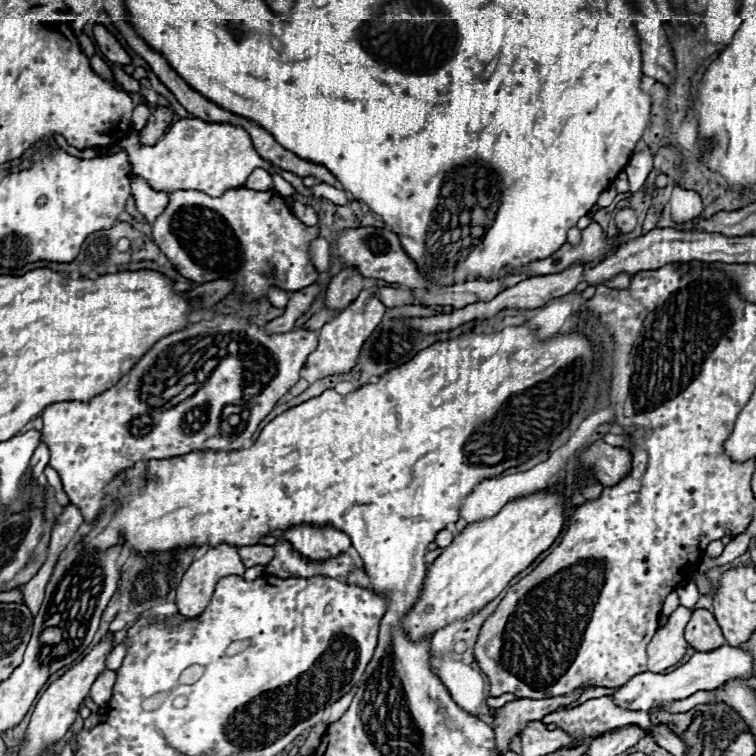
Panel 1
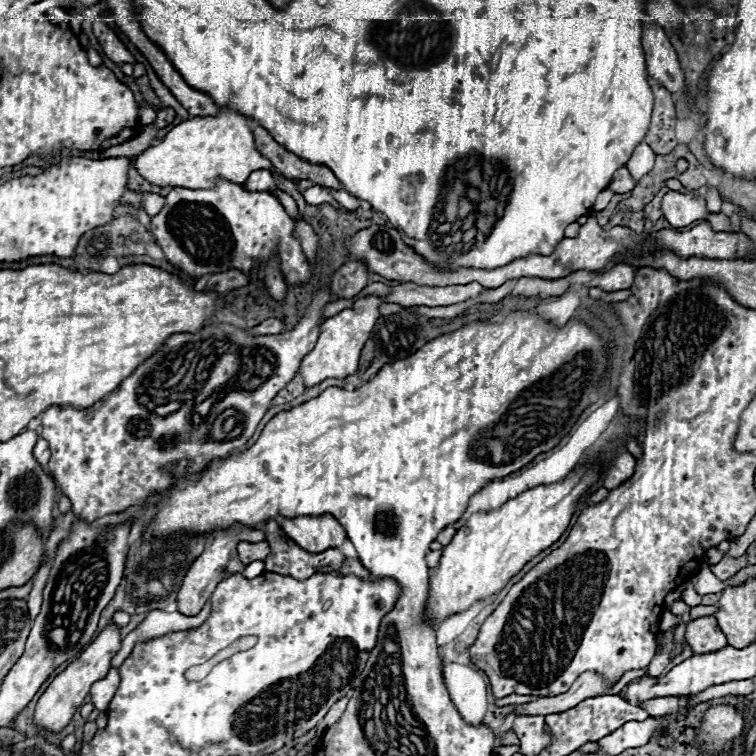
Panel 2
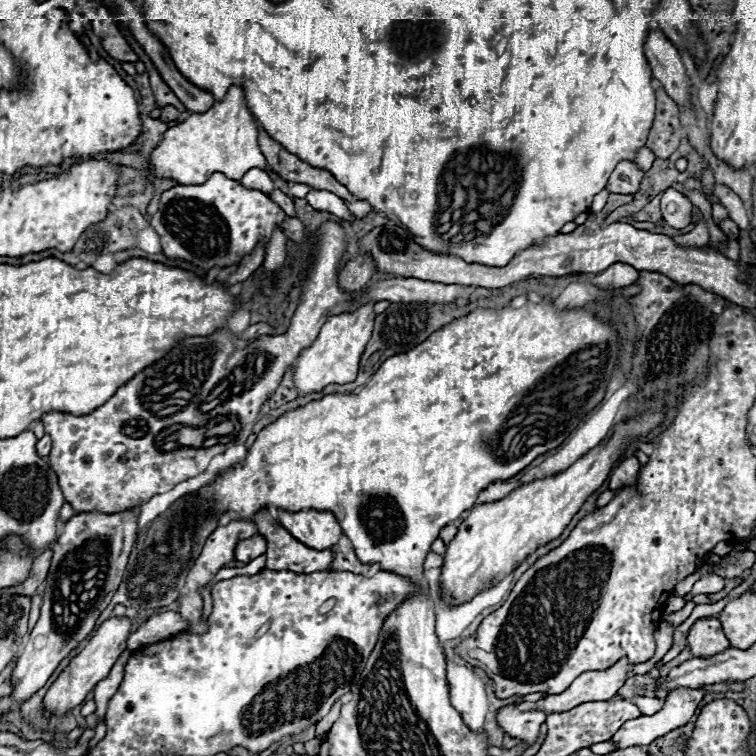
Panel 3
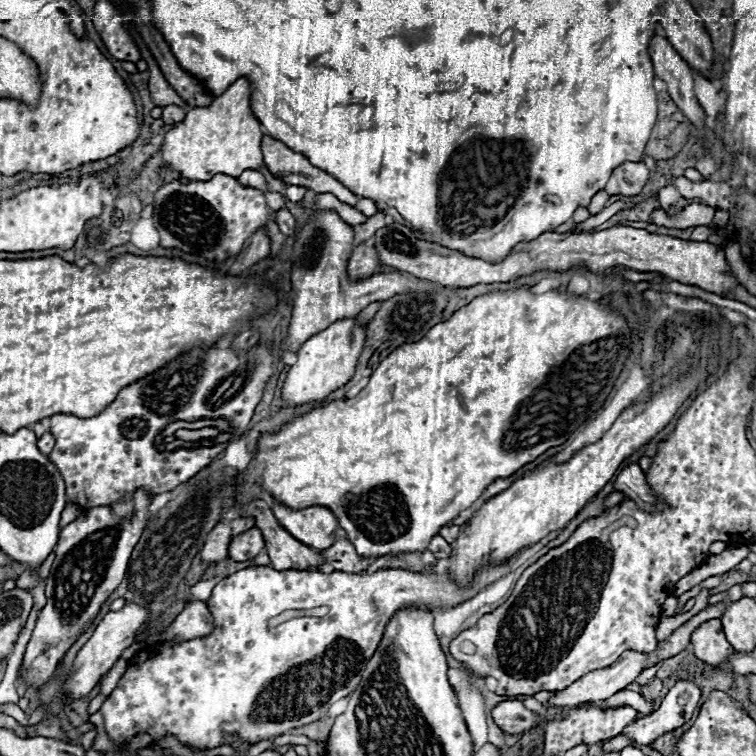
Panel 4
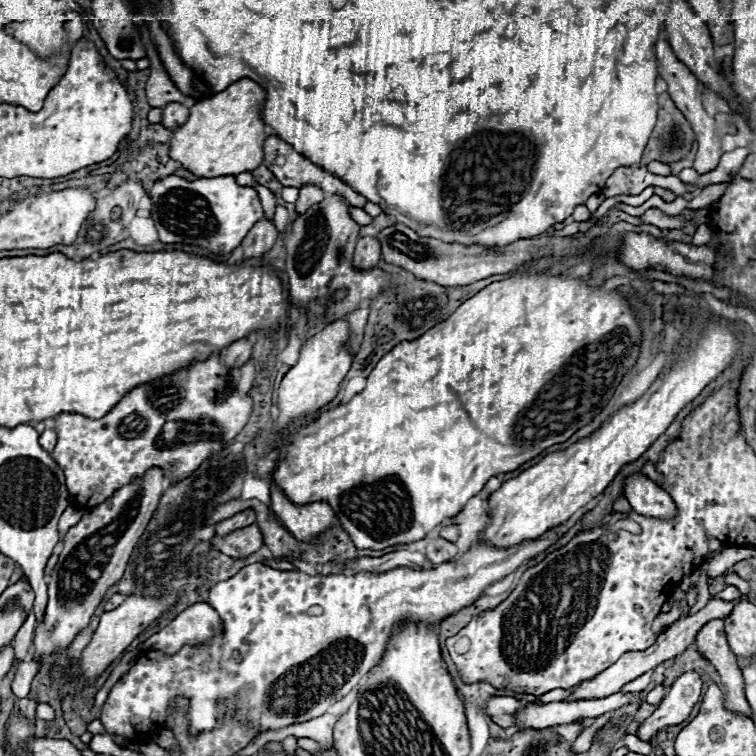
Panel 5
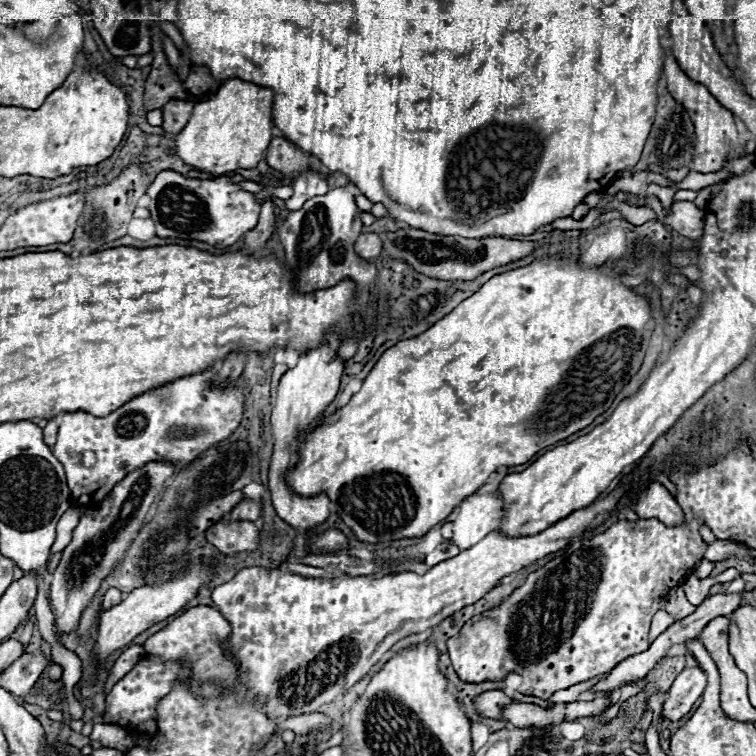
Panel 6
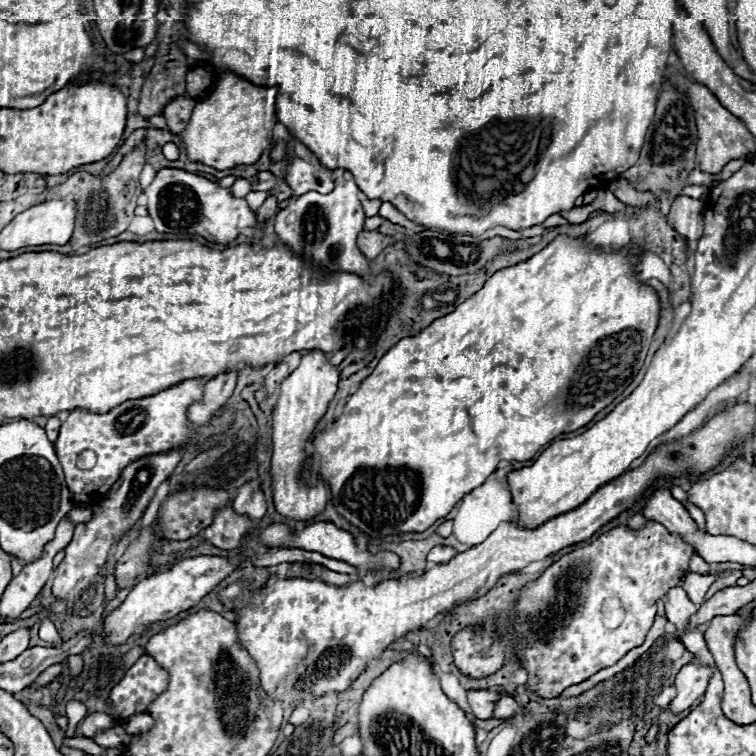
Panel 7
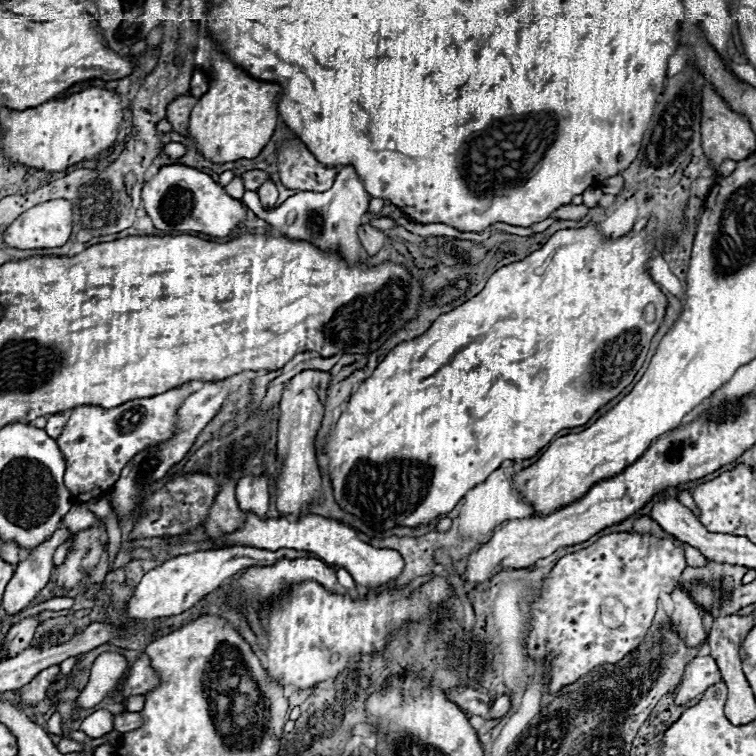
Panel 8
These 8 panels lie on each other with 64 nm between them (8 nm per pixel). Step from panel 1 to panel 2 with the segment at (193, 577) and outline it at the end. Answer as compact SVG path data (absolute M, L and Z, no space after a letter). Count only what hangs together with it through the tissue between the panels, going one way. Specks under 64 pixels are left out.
M234 526L234 528L230 528L230 530L218 532L218 534L214 536L210 548L208 548L204 554L200 554L200 558L196 558L194 564L190 566L190 570L186 572L184 582L182 582L182 586L180 586L180 590L178 590L178 600L176 600L176 602L178 602L178 610L180 610L182 614L186 614L186 616L196 616L196 614L202 610L204 602L212 596L216 584L222 580L222 574L226 574L226 572L232 572L232 574L234 574L234 572L242 572L242 570L246 568L246 566L240 562L238 552L236 552L238 543L240 541L257 543L265 540L266 535L262 530L248 530L248 528L244 528L244 526Z

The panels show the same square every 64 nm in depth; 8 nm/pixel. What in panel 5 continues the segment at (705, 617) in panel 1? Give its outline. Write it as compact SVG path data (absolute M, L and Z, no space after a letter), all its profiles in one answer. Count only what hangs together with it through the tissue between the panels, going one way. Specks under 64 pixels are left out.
M720 618L706 622L700 632L696 634L696 650L700 650L700 654L704 658L710 660L710 664L714 664L714 668L720 674L720 682L724 684L724 694L726 694L726 708L730 708L732 712L744 712L742 706L734 710L734 698L732 688L728 688L728 678L742 678L742 672L738 668L736 656L730 650L726 636L724 636L724 622Z

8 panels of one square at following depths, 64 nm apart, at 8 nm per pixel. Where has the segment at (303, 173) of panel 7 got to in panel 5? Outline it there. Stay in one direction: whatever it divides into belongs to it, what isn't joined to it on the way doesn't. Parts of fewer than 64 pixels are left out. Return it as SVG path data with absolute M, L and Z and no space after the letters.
M302 186L300 188L300 196L298 196L298 200L294 202L294 208L298 210L298 212L304 212L304 210L308 210L310 206L314 206L316 202L322 202L324 200L324 190L320 190L320 188L316 188L316 186Z

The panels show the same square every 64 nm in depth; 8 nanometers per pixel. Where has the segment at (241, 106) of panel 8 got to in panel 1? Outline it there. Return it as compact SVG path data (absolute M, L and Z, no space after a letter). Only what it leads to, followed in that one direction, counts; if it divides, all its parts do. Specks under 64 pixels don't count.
M200 118L178 120L158 144L140 146L136 130L130 130L126 138L118 142L130 156L132 174L142 176L156 192L178 192L178 190L200 190L208 196L222 196L230 188L242 188L248 176L256 168L272 168L270 162L260 158L252 146L248 132L240 126L210 124Z

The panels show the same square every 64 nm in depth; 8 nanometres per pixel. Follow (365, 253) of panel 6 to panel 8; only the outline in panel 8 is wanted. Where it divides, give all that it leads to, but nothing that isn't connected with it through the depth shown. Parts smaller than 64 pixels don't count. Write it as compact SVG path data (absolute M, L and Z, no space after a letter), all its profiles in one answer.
M364 224L360 230L358 230L358 238L360 238L360 244L364 246L364 250L368 252L368 256L374 256L378 254L378 250L384 246L384 240L386 240L386 234L378 228L372 228L368 224Z

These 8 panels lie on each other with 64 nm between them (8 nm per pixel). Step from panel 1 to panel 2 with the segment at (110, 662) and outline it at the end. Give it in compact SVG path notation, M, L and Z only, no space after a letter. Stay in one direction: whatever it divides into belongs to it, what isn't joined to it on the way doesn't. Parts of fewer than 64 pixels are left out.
M210 601L206 602L201 612L196 614L196 616L184 616L184 614L180 614L180 612L166 614L166 612L152 610L152 612L148 614L148 618L122 640L120 650L118 650L116 656L112 658L112 668L118 668L118 666L130 656L130 652L132 652L132 648L134 648L136 642L142 642L142 640L148 640L148 638L162 636L162 634L168 634L170 632L196 628L196 626L204 623L210 614L210 610Z

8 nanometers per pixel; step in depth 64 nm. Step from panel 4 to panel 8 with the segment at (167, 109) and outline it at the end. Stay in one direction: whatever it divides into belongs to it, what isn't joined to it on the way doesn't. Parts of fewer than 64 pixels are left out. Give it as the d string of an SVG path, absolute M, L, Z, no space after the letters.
M180 96L174 102L170 102L166 118L172 124L174 132L184 134L184 136L188 134L188 116L190 116L190 110L194 108L194 104L196 104L194 96Z

